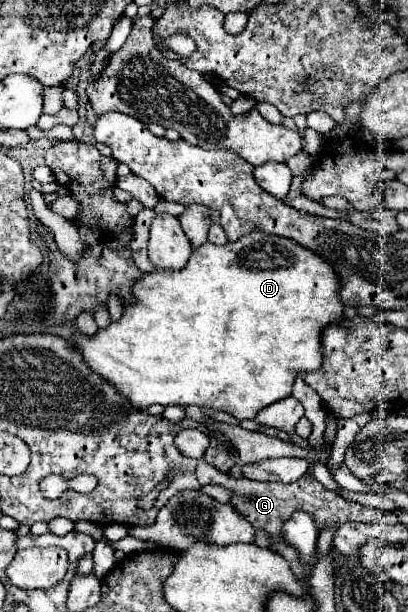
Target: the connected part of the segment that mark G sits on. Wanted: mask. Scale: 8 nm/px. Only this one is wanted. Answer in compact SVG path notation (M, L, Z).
M198 459L198 469L196 469L196 477L200 485L224 485L232 491L230 503L234 505L234 509L244 515L256 529L264 529L270 533L270 537L276 541L280 539L280 529L282 529L282 521L286 521L294 511L304 509L308 513L314 515L316 519L316 527L324 529L332 523L346 523L346 521L362 521L362 523L376 523L380 521L380 517L384 515L378 509L372 507L364 507L360 503L352 503L346 501L344 497L340 497L336 491L326 489L322 483L318 483L310 473L306 477L302 477L296 483L284 485L284 483L258 483L258 481L250 481L250 479L234 479L232 475L220 473L218 469L214 469L212 465L208 465L204 459Z

